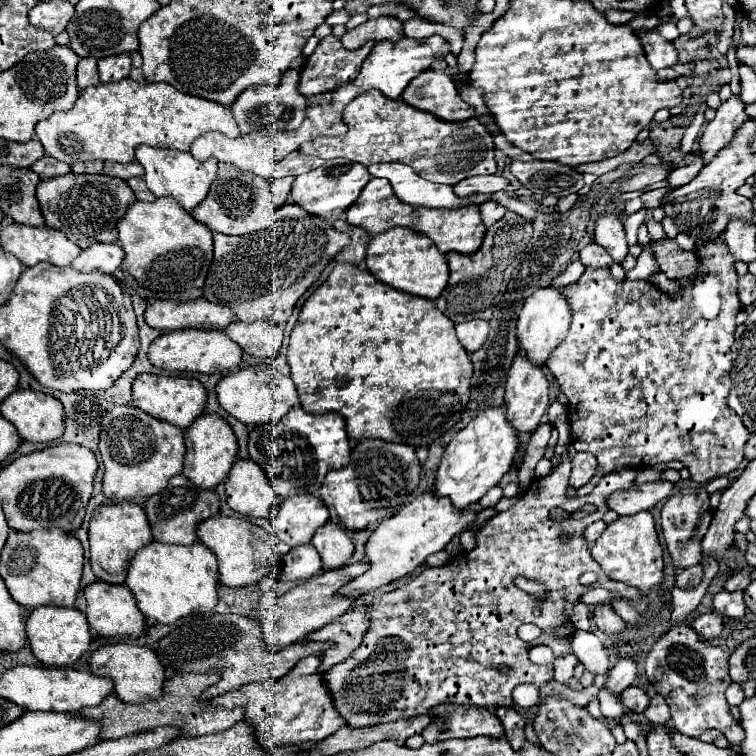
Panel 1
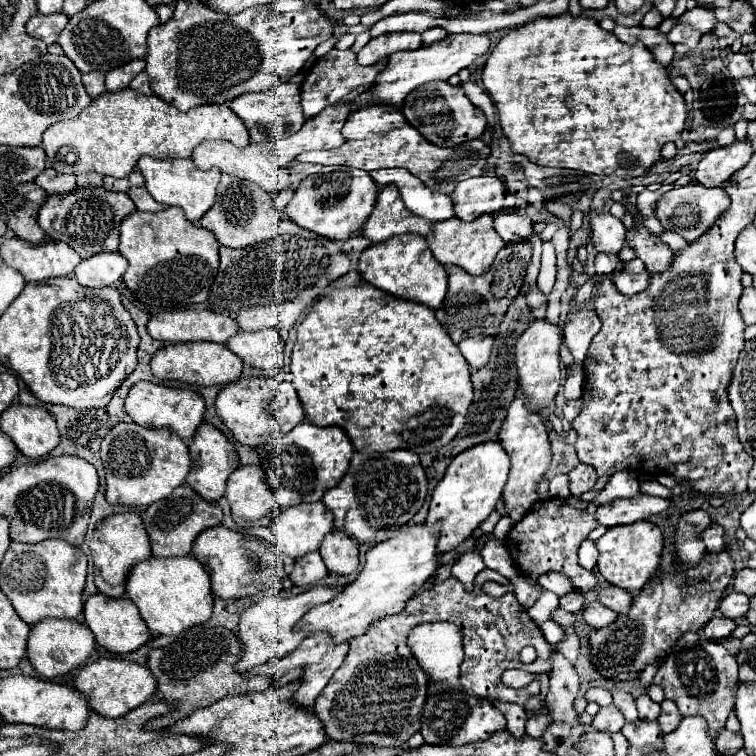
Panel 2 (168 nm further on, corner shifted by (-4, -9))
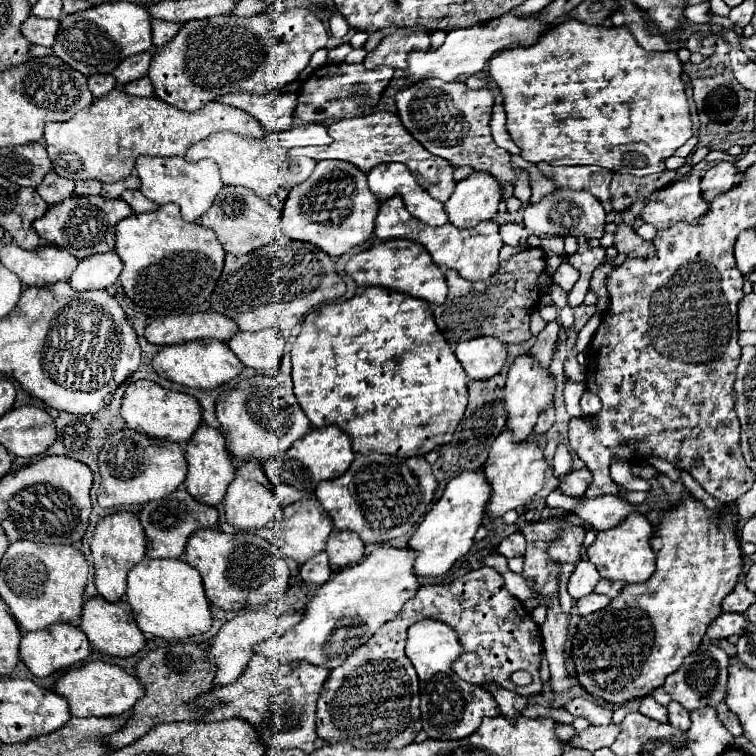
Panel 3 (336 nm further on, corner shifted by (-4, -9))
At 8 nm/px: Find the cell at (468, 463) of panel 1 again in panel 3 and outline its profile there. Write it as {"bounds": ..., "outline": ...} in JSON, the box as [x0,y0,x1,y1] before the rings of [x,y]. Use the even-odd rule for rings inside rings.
{"bounds":[408,471,490,577],"outline":[[[462,471],[446,485],[442,499],[432,505],[424,521],[416,527],[416,531],[408,539],[408,549],[418,551],[414,563],[414,573],[418,577],[444,575],[460,557],[464,557],[470,551],[474,535],[484,517],[488,495],[490,485],[482,471]]]}

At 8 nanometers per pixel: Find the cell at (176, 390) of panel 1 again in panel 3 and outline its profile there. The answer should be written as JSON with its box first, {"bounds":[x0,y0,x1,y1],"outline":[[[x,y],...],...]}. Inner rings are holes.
{"bounds":[120,381,202,443],"outline":[[[154,381],[132,383],[124,393],[120,415],[130,429],[138,433],[146,433],[148,437],[168,439],[174,443],[186,443],[192,437],[192,433],[200,427],[200,421],[202,421],[200,403],[192,395],[164,389]]]}

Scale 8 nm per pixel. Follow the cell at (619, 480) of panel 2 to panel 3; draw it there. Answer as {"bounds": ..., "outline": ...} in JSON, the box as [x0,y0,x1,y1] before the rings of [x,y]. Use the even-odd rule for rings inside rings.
{"bounds":[546,491,580,511],"outline":[[[552,491],[552,493],[546,497],[546,507],[550,507],[550,509],[572,511],[578,503],[580,503],[580,499],[576,499],[576,497],[568,497],[568,495],[564,495],[562,491]]]}

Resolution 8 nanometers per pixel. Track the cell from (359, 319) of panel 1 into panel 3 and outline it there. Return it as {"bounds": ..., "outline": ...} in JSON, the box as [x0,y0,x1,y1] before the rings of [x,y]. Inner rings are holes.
{"bounds":[292,287,468,457],"outline":[[[366,287],[348,301],[308,313],[292,345],[292,379],[294,395],[310,423],[314,427],[338,425],[352,439],[352,449],[362,455],[372,451],[398,457],[426,455],[452,439],[468,405],[468,377],[448,341],[440,335],[432,307],[384,287]]]}

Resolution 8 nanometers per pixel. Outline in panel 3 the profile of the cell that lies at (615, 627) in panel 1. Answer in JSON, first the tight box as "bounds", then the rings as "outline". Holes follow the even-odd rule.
{"bounds":[578,593,610,615],"outline":[[[590,593],[590,595],[578,599],[578,611],[580,611],[580,615],[588,615],[588,613],[594,613],[594,611],[604,609],[608,603],[610,603],[610,599],[606,595]]]}

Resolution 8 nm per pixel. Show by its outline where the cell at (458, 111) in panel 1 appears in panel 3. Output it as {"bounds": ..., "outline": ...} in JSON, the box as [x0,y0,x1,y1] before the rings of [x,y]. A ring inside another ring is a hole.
{"bounds":[396,79,516,185],"outline":[[[424,79],[420,83],[412,83],[404,89],[398,91],[396,95],[396,105],[398,105],[398,117],[402,121],[402,125],[414,135],[416,141],[420,141],[432,155],[446,159],[452,167],[462,167],[468,165],[474,171],[486,171],[490,173],[500,185],[506,183],[516,183],[516,167],[510,161],[510,153],[504,151],[502,147],[498,147],[490,135],[490,115],[492,115],[492,107],[494,107],[494,93],[492,89],[484,87],[484,89],[470,89],[466,87],[466,83],[462,81],[452,81],[452,83],[444,83],[440,79]]]}

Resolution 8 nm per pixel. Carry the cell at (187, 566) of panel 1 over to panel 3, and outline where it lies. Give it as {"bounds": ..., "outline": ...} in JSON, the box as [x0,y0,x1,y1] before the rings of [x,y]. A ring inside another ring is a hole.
{"bounds":[126,557,212,639],"outline":[[[144,557],[128,573],[126,601],[142,633],[162,639],[188,639],[202,635],[212,627],[210,603],[206,599],[200,573],[184,559]]]}

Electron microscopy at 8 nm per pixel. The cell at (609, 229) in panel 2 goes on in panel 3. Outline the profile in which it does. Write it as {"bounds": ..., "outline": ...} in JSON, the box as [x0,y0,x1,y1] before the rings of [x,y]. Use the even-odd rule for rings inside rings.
{"bounds":[524,189,606,235],"outline":[[[556,189],[548,197],[540,199],[538,203],[530,203],[524,209],[524,225],[532,229],[538,235],[560,235],[560,225],[562,225],[562,235],[584,235],[588,229],[598,229],[606,225],[606,213],[602,203],[590,195],[588,191],[572,191],[572,189]]]}

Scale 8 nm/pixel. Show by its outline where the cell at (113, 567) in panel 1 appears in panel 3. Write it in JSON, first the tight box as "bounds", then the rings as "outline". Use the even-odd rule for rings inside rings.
{"bounds":[90,511,146,601],"outline":[[[120,511],[106,515],[94,529],[90,539],[90,551],[94,561],[94,579],[96,589],[106,601],[120,601],[126,593],[126,575],[128,571],[146,557],[146,537],[140,525],[140,519],[134,513]]]}

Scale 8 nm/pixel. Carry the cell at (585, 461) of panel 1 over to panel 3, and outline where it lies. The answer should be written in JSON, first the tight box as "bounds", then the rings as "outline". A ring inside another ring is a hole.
{"bounds":[558,469,592,497],"outline":[[[574,469],[558,483],[558,489],[564,495],[580,497],[580,495],[584,495],[584,491],[588,489],[590,483],[592,483],[592,473],[588,469]]]}

